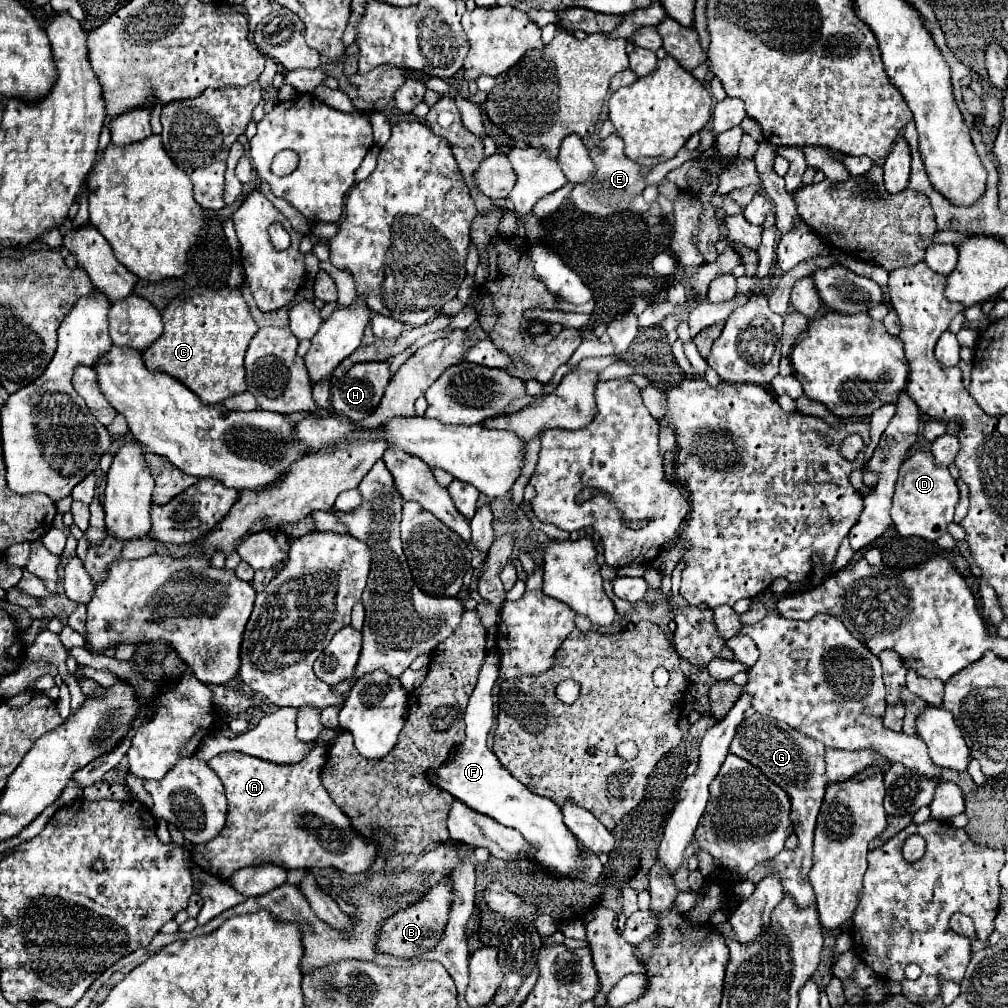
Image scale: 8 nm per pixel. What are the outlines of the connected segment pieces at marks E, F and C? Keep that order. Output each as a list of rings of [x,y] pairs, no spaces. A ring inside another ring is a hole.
[[[609,135],[607,139],[603,139],[603,149],[595,147],[591,149],[591,159],[597,167],[597,175],[583,183],[583,185],[575,185],[573,193],[571,193],[571,199],[573,203],[583,211],[583,213],[591,213],[591,215],[611,215],[615,211],[625,211],[633,199],[637,195],[643,193],[645,189],[645,171],[641,165],[637,165],[635,161],[631,161],[625,153],[623,153],[623,139],[619,135]]]
[[[493,651],[491,655],[485,657],[483,669],[479,673],[479,683],[465,711],[465,725],[467,725],[465,741],[453,749],[451,757],[443,761],[439,769],[431,769],[427,775],[435,787],[451,793],[455,799],[475,809],[477,813],[489,815],[491,819],[521,831],[521,835],[527,841],[539,845],[539,853],[537,853],[539,863],[549,867],[549,871],[555,875],[569,877],[581,855],[581,845],[575,839],[575,835],[567,829],[567,825],[563,823],[561,809],[551,799],[535,795],[521,781],[511,777],[509,771],[503,769],[495,753],[487,747],[487,733],[491,731],[491,725],[493,725],[491,691],[497,681],[497,669],[499,669],[499,653]]]
[[[195,287],[167,305],[163,323],[163,335],[143,353],[147,369],[169,373],[179,379],[207,405],[221,403],[231,395],[247,391],[243,359],[259,327],[239,289],[223,287],[215,291],[209,287]]]

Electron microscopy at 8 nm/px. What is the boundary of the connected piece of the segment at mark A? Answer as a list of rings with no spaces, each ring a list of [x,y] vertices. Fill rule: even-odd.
[[[313,747],[311,753],[309,753],[301,763],[295,763],[295,765],[275,765],[275,763],[269,763],[269,761],[263,761],[263,759],[257,759],[257,757],[249,757],[249,755],[239,753],[239,751],[227,751],[227,753],[219,753],[219,755],[215,755],[215,757],[209,761],[209,767],[219,775],[219,779],[221,779],[221,783],[223,783],[223,787],[225,787],[227,805],[229,805],[227,823],[225,823],[223,831],[221,831],[213,841],[209,841],[209,843],[205,843],[205,845],[197,845],[197,847],[193,847],[193,851],[191,851],[191,853],[193,853],[193,861],[195,861],[203,871],[211,873],[211,875],[217,877],[217,879],[227,879],[227,877],[231,877],[231,873],[235,873],[235,871],[239,871],[239,869],[243,869],[243,867],[253,867],[253,865],[263,865],[263,863],[285,865],[287,869],[335,867],[335,869],[345,871],[345,873],[363,873],[363,871],[367,871],[367,869],[375,863],[375,859],[377,859],[377,855],[379,855],[379,853],[377,853],[377,847],[375,847],[373,841],[369,841],[367,837],[359,835],[359,833],[353,829],[353,825],[351,825],[351,821],[347,819],[347,815],[345,815],[345,813],[333,803],[331,795],[329,795],[327,789],[323,787],[319,775],[321,775],[321,771],[323,771],[325,759],[327,759],[327,749],[321,749],[321,747]]]

